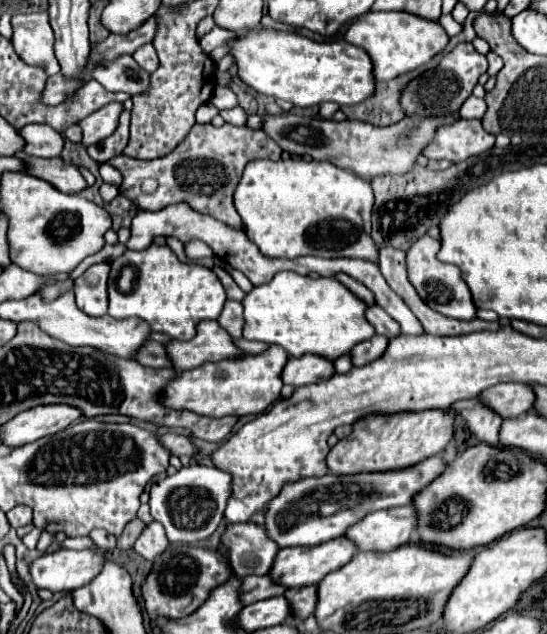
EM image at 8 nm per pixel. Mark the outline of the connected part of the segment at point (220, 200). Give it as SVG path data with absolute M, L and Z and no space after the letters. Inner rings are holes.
M196 123L192 127L192 131L188 133L188 137L172 151L172 155L166 157L158 157L158 159L141 160L125 156L123 154L116 155L108 161L108 164L116 167L122 173L122 185L120 185L120 193L130 199L138 209L144 211L158 211L164 205L172 205L172 203L188 203L194 211L200 213L208 213L214 215L218 221L232 225L234 229L244 229L244 223L234 207L234 191L238 187L238 181L242 177L242 171L246 167L246 163L252 159L272 159L278 161L282 155L282 149L278 147L278 143L274 139L270 139L262 129L248 129L248 127L234 127L224 123L222 127L214 127L212 123ZM146 179L154 179L154 187L142 187L142 183Z

